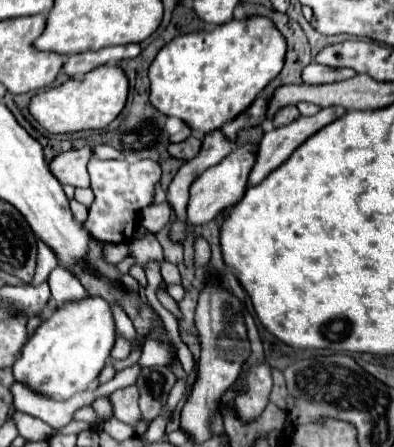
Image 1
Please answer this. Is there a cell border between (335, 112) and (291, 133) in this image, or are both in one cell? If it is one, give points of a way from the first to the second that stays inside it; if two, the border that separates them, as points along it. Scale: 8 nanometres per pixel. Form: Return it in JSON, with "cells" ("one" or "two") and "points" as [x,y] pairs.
{"cells":"one","points":[[313,125]]}

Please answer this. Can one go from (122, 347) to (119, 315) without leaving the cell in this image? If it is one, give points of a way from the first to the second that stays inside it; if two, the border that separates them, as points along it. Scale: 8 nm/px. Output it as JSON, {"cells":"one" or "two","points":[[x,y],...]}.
{"cells":"two","points":[[117,334],[120,334],[121,336],[124,336],[125,338],[132,340],[135,344]]}

